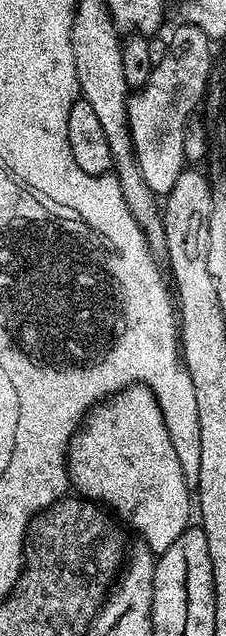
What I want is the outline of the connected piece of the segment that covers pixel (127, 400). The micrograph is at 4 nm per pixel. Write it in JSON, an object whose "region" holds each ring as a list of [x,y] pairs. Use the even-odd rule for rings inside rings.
{"region":[[[127,385],[100,405],[94,405],[85,414],[77,432],[69,441],[67,468],[70,486],[80,496],[112,511],[126,526],[129,524],[154,555],[167,551],[167,547],[171,547],[171,543],[175,543],[175,539],[179,539],[179,535],[190,528],[191,486],[185,482],[175,447],[171,447],[171,435],[165,426],[163,411],[146,385]]]}

